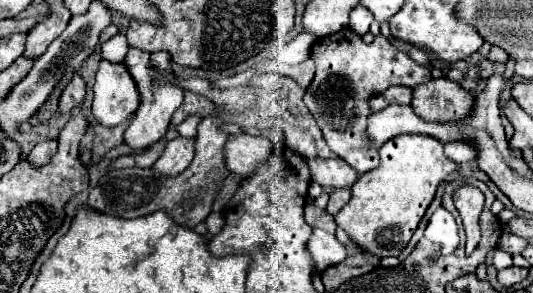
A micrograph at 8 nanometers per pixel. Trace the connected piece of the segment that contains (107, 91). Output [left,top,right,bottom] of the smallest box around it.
[92,61,140,127]

